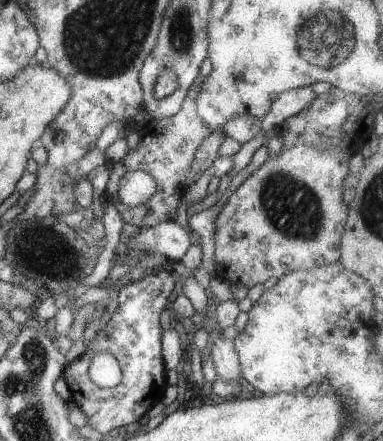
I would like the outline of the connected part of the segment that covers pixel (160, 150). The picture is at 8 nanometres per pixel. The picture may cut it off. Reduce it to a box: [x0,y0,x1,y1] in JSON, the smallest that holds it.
[102,83,212,229]

